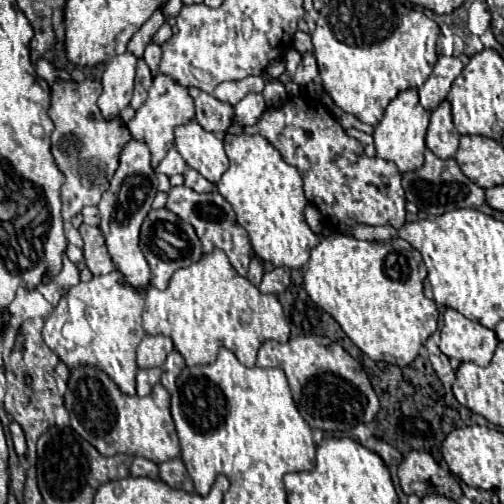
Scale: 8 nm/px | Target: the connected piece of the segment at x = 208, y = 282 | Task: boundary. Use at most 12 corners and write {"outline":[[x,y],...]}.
{"outline":[[220,249],[148,289],[144,329],[188,367],[288,341],[278,297]]}

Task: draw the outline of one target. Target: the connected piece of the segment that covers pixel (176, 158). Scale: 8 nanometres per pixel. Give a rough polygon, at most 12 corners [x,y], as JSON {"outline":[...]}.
{"outline":[[172,147],[156,171],[170,177],[184,173],[186,161]]}

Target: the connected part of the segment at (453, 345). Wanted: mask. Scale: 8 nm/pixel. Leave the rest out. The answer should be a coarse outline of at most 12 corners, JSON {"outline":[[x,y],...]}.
{"outline":[[446,309],[440,351],[490,363],[498,337],[456,309]]}

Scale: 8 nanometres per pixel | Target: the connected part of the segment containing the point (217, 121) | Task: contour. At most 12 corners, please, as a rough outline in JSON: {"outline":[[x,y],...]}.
{"outline":[[190,87],[196,121],[210,133],[228,131],[234,109]]}

